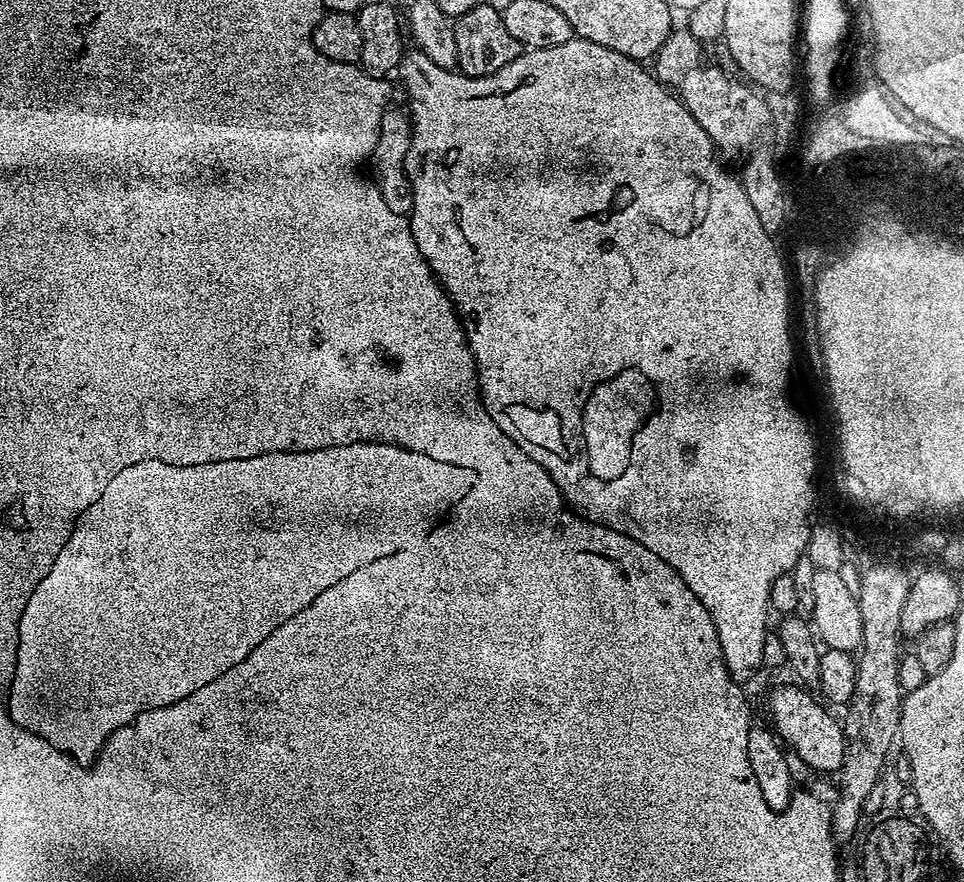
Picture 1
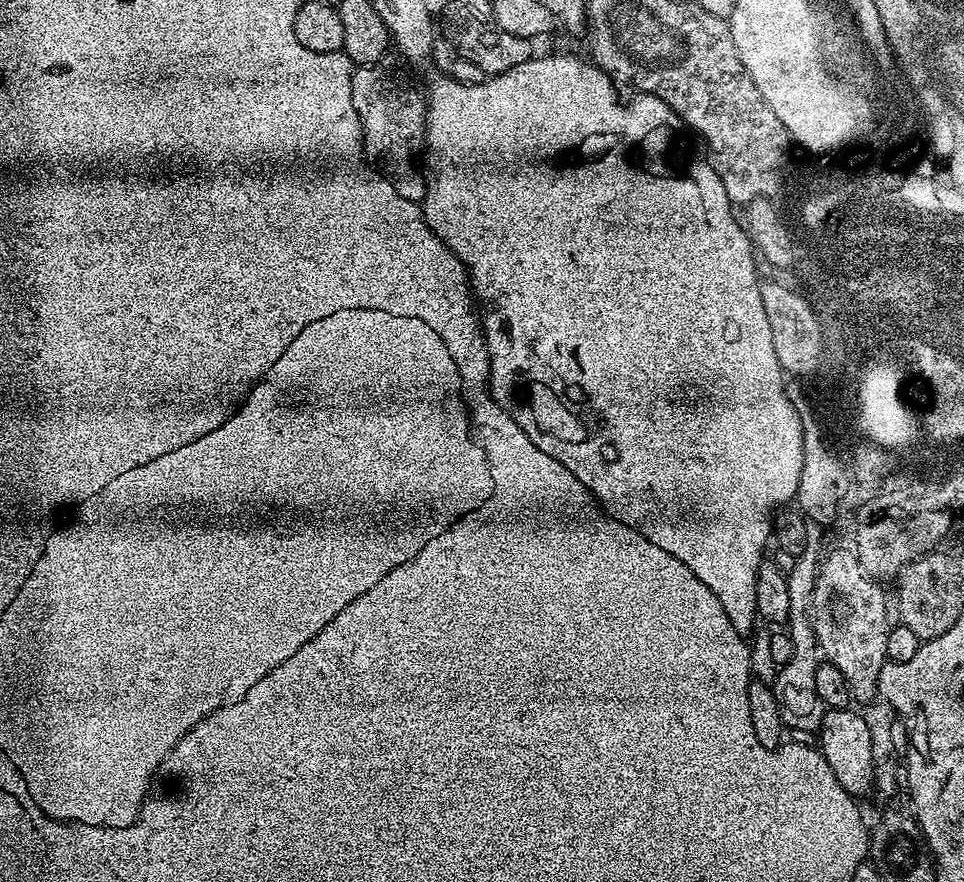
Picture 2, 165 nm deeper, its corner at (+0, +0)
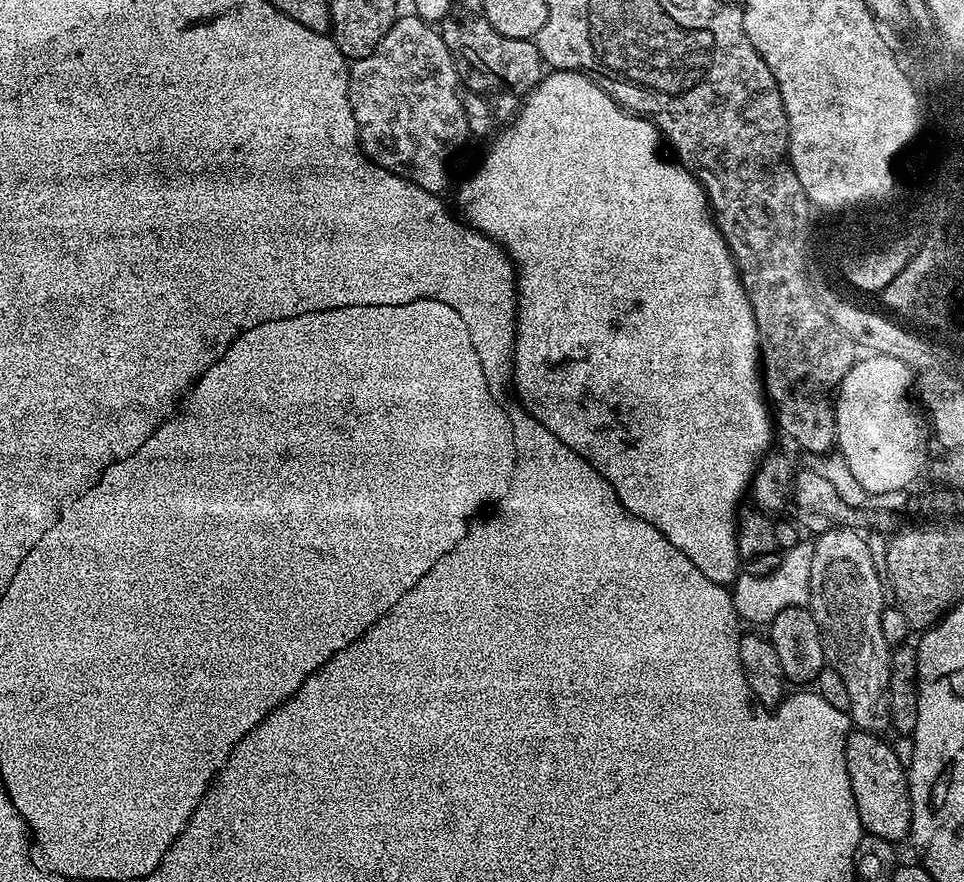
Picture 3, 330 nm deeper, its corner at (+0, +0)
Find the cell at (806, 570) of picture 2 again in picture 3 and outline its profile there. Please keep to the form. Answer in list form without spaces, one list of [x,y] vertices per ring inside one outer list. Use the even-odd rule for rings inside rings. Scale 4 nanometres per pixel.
[[[801,540],[794,548],[783,553],[779,566],[770,575],[754,576],[748,573],[741,573],[733,583],[731,593],[734,602],[735,612],[743,623],[752,623],[752,626],[760,626],[756,624],[769,625],[776,618],[778,611],[788,607],[805,607],[809,600],[810,590],[810,571],[811,563],[814,558],[813,543],[807,540]]]

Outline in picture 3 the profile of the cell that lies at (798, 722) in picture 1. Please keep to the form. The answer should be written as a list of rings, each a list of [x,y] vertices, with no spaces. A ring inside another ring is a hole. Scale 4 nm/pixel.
[[[853,731],[846,746],[846,770],[850,774],[850,786],[858,806],[861,829],[869,836],[893,842],[907,841],[912,830],[908,774],[898,764],[893,745],[884,739],[883,735],[874,732]]]

